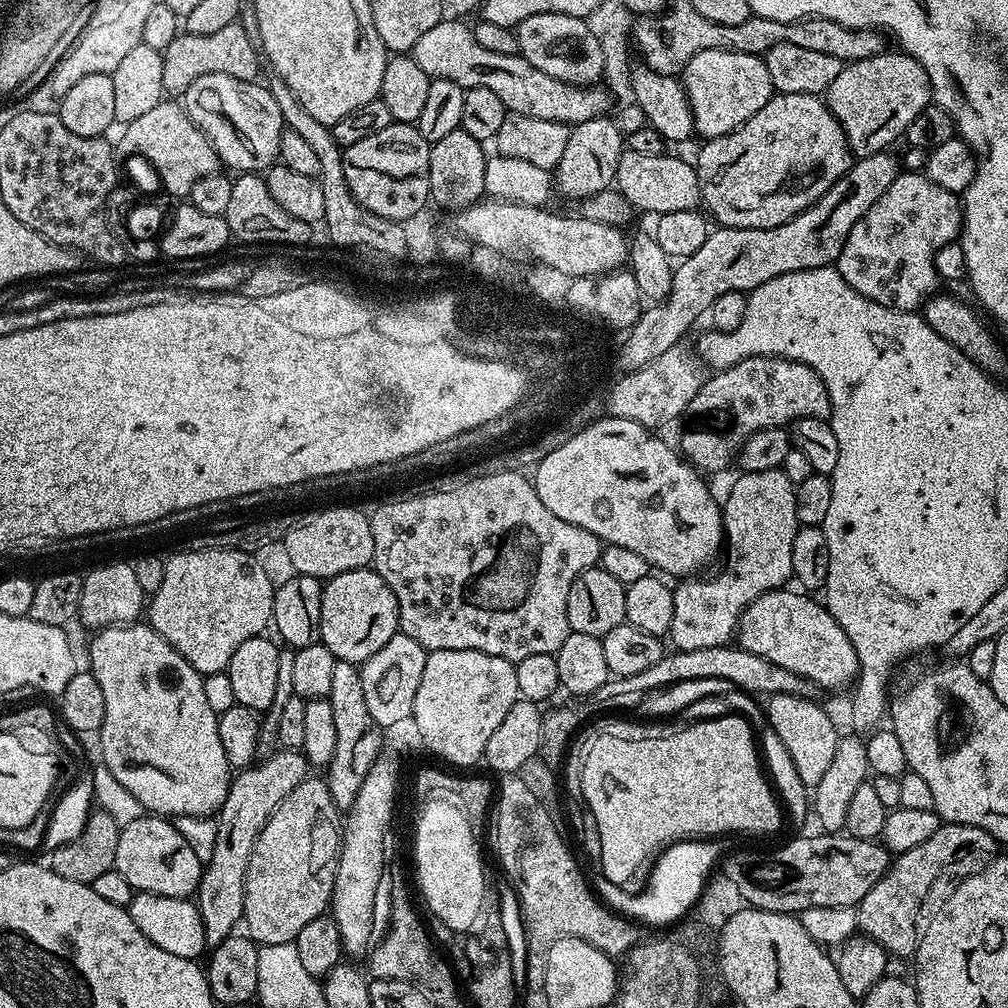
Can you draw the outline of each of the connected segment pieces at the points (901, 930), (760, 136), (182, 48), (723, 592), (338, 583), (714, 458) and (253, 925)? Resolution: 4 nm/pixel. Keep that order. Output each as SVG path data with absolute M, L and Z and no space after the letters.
M941 823L940 828L934 830L934 835L926 838L926 842L914 846L914 850L899 853L891 861L886 875L876 883L874 890L862 898L856 908L859 931L872 940L877 940L893 957L911 957L918 943L916 919L920 916L920 907L923 906L928 891L935 886L940 871L951 860L956 860L967 852L992 852L995 848L998 848L996 839L978 826Z
M785 92L773 95L772 100L758 110L758 114L754 114L735 132L704 140L701 145L700 153L694 159L700 199L711 219L725 228L769 228L790 222L790 218L818 202L818 198L822 198L822 194L826 194L838 178L845 176L854 163L838 118L834 118L819 95Z
M240 22L225 26L214 34L190 34L176 36L162 53L162 86L165 93L182 94L202 74L230 74L230 78L256 80L260 72L262 56L258 44L251 41Z
M779 468L758 470L737 475L728 497L722 500L724 514L724 539L728 568L717 574L716 580L704 578L684 578L673 587L674 622L670 622L667 639L672 640L671 647L677 652L682 650L702 650L705 646L722 646L732 644L740 627L740 616L764 592L783 589L787 580L793 579L794 534L798 527L796 522L796 485L786 478Z
M369 566L358 570L346 570L346 574L338 574L323 585L322 594L322 618L320 619L320 643L334 654L337 660L345 660L354 665L363 664L370 654L378 654L386 642L396 635L400 627L400 615L398 614L398 602L386 586L386 582L376 573L376 569Z
M751 356L734 366L719 369L708 381L705 379L698 394L694 394L688 412L704 416L704 424L708 428L696 428L693 432L686 433L678 443L679 451L693 468L709 474L708 472L722 471L731 460L733 463L751 432L763 428L784 428L791 425L793 420L827 421L831 417L832 407L830 394L822 378L810 366L800 360L783 360L780 356Z
M323 779L304 780L282 798L258 834L246 866L242 924L257 945L291 944L302 926L329 911L341 839L342 812Z

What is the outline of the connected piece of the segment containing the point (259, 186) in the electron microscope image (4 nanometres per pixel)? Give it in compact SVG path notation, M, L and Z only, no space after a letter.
M240 174L232 181L230 202L223 214L229 233L245 245L308 246L312 242L313 225L294 218L287 210L282 210L278 202L270 196L264 176L260 174Z

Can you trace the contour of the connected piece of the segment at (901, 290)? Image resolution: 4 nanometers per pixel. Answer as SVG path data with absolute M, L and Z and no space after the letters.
M901 171L896 180L890 182L890 190L886 190L886 194L882 194L882 198L878 198L878 202L870 206L866 215L854 222L854 230L850 230L846 246L842 246L842 254L834 266L840 271L842 278L846 278L846 282L854 290L858 290L858 294L887 308L914 312L937 291L935 254L959 237L963 223L962 200L957 193L936 186L920 172Z

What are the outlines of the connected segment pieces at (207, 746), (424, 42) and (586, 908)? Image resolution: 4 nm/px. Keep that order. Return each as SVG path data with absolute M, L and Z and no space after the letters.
M147 622L102 628L93 636L96 637L88 652L92 659L90 671L98 686L102 686L102 698L106 702L106 714L98 733L100 752L104 755L103 767L108 768L110 774L134 794L141 807L151 813L166 818L215 817L222 802L226 802L230 769L218 739L218 714L210 710L206 693L202 691L204 677Z
M442 18L438 22L438 26L433 26L431 30L426 30L426 34L422 34L422 38L418 38L418 42L414 42L410 53L412 60L418 62L419 68L426 70L426 74L432 77L433 80L458 82L458 86L462 86L464 89L485 88L486 90L494 90L494 94L498 94L498 98L502 98L502 102L509 112L532 115L534 118L549 119L550 122L564 123L569 126L590 122L599 116L609 115L610 97L607 88L604 86L581 86L579 84L558 82L554 78L550 78L550 74L542 74L542 70L530 66L530 62L522 55L494 54L491 50L478 46L471 27L467 23L464 25L460 21L463 19L448 19Z
M504 774L499 777L499 780L498 795L494 800L494 816L496 812L496 856L500 859L500 864L504 867L505 874L517 884L516 892L520 895L520 908L524 911L524 936L528 939L528 988L532 992L539 993L544 986L544 963L548 957L548 948L554 942L558 942L562 938L578 938L582 942L590 942L590 946L602 950L608 956L621 958L625 953L625 949L634 946L634 941L638 934L638 926L627 916L617 914L613 911L612 908L610 908L608 904L606 904L604 900L593 891L590 887L589 881L584 881L584 876L580 873L580 868L576 865L576 860L572 857L572 852L568 849L567 842L560 837L560 832L558 830L560 828L558 827L558 824L551 820L549 814L542 808L541 802L538 802L538 799L530 794L530 789L526 787L526 782L522 782L522 778L518 774Z

